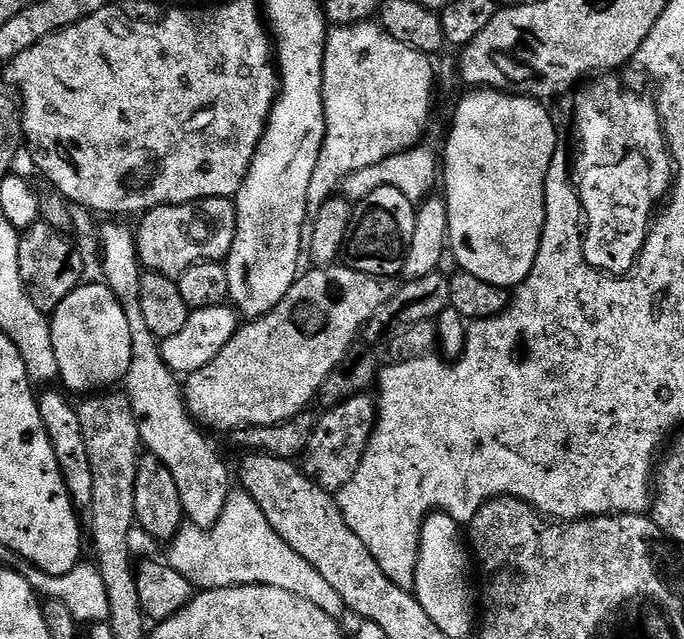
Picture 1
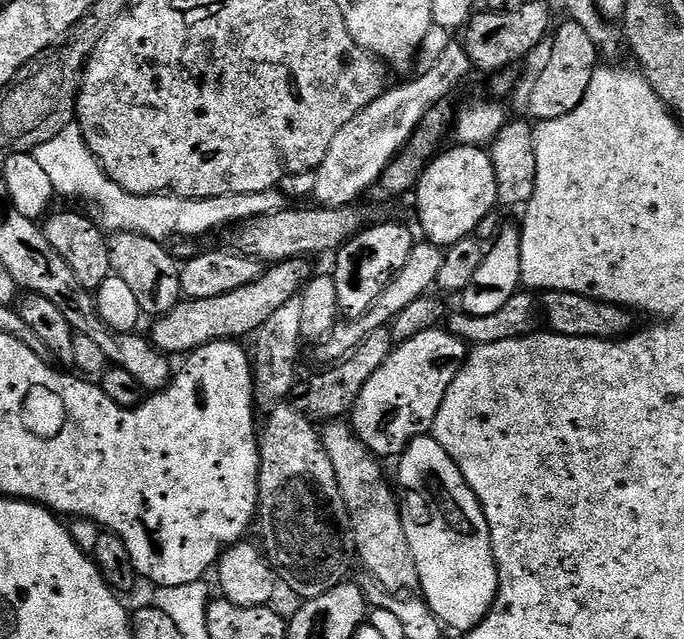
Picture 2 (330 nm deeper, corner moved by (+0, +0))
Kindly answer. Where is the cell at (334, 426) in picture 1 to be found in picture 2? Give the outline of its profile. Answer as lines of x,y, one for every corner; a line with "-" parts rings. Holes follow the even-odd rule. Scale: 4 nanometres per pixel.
444,326
414,334
405,344
393,347
378,374
362,386
362,394
358,394
358,402
350,413
352,431
373,456
399,457
408,449
410,441
431,433
446,390
450,390
454,378
458,378
469,351
469,345
454,338

